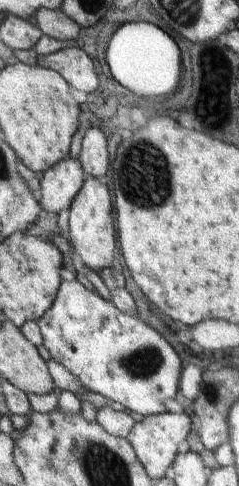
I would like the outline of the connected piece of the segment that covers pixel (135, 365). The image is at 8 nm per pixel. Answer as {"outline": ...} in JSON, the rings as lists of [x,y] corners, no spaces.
{"outline":[[[78,281],[60,283],[52,307],[36,325],[50,359],[66,367],[82,387],[106,397],[110,405],[152,417],[164,413],[164,399],[178,399],[182,369],[170,343],[138,317],[122,315],[110,301],[86,291]]]}

